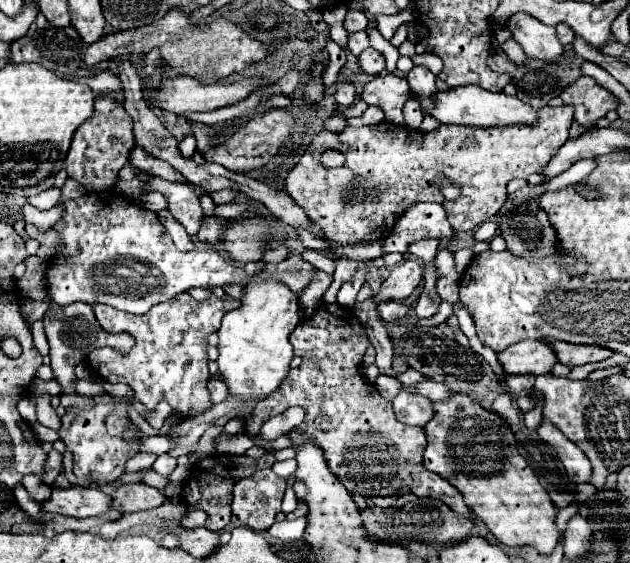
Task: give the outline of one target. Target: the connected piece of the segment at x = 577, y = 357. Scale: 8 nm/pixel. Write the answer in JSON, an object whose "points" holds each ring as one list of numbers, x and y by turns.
{"points":[[548,339,548,343,552,343,552,347,556,347,558,363,564,363,564,365,568,365,568,367,586,365,586,363,596,363,596,361,604,361,604,359,612,357,612,351,610,351,610,349,604,349,604,347,572,345,572,343,554,341,554,339]]}

